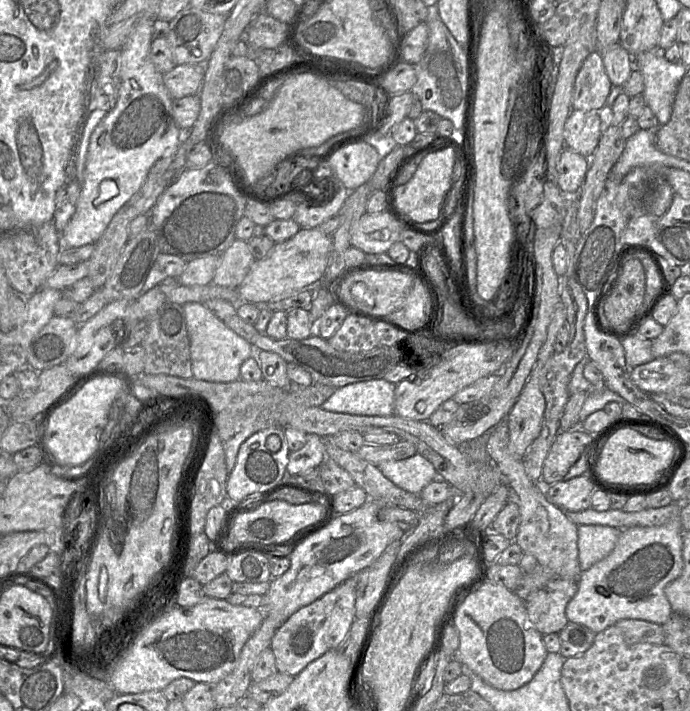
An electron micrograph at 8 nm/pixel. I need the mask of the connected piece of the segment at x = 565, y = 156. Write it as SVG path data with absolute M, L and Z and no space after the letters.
M564 148L557 163L556 185L565 195L576 195L584 182L589 158Z

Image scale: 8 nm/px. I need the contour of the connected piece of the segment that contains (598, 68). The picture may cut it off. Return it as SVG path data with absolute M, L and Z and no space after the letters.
M594 51L584 60L576 75L572 91L572 109L602 110L611 88L602 55L599 51Z

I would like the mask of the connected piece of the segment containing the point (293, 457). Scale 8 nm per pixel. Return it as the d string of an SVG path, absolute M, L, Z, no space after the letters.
M307 434L305 445L297 451L290 452L286 472L299 475L320 466L326 460L324 439L316 434Z

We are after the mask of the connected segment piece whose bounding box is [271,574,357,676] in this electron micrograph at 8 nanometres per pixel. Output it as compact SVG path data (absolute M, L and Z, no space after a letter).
M357 574L300 608L278 628L271 641L278 672L297 676L309 663L343 643L355 619L356 585Z

